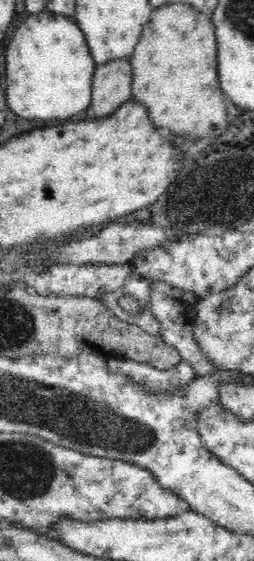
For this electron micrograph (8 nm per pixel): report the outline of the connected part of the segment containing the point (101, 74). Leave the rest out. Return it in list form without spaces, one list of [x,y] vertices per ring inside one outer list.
[[[129,58],[116,59],[96,67],[92,78],[92,103],[95,119],[112,115],[122,103],[131,99],[131,65]]]

